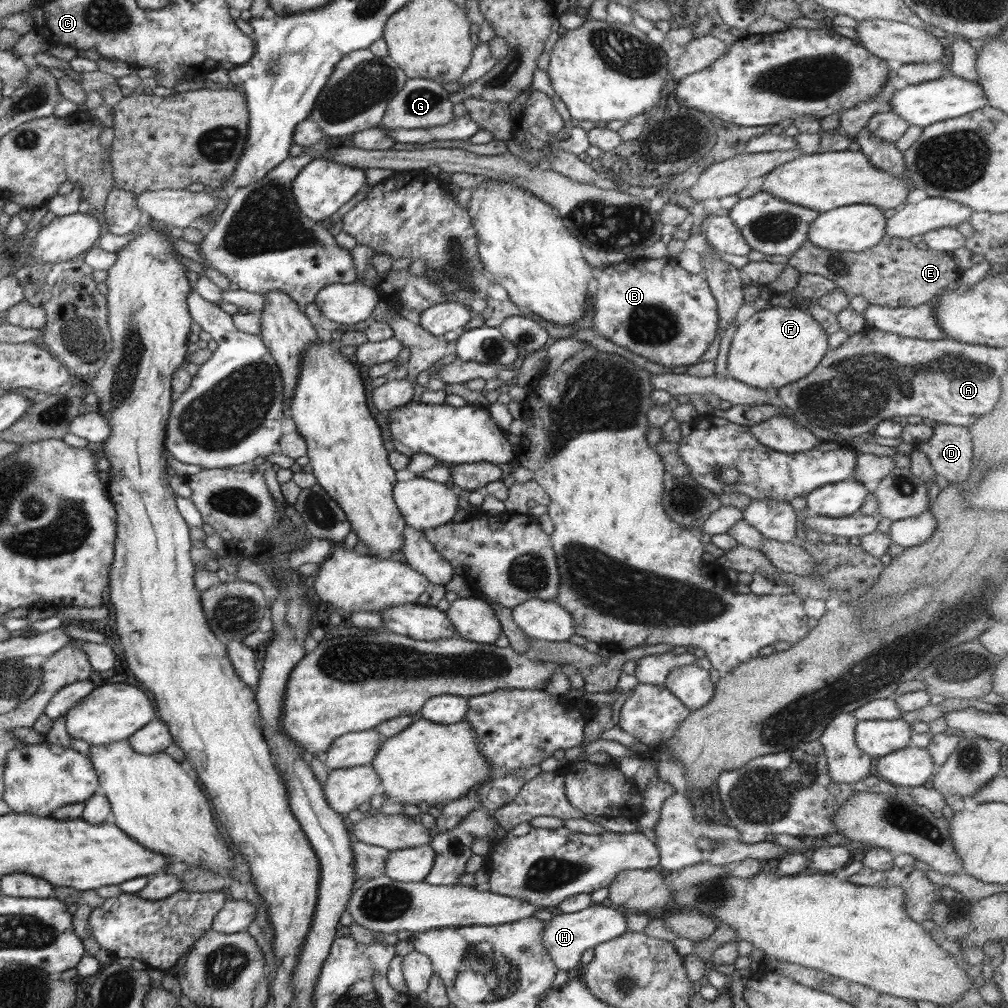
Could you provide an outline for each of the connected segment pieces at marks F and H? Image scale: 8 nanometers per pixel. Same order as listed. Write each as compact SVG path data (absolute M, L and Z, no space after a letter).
M769 306L737 327L728 352L727 374L752 388L779 389L805 378L820 364L829 349L828 339L805 307Z
M607 903L593 905L572 914L559 913L554 910L552 918L545 920L543 926L543 947L560 970L568 971L576 968L576 965L581 962L581 956L585 950L618 938L626 931L627 922L624 913L612 909Z

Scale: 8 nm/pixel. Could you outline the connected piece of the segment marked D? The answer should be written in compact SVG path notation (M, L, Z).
M936 423L933 429L934 432L930 440L920 442L919 445L915 445L915 448L921 450L928 457L935 473L944 476L949 484L959 484L959 482L970 478L975 454L968 427Z

